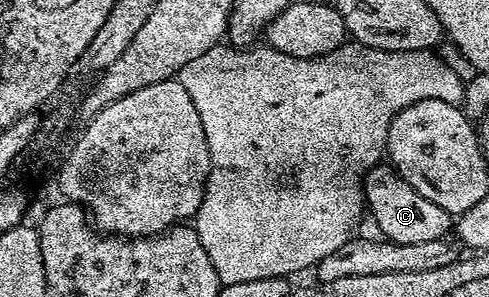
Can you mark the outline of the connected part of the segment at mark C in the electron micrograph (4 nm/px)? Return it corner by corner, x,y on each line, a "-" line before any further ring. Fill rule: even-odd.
380,163
369,169
363,178
363,194
366,210
372,215
380,233
386,240
398,245
420,245
425,242
444,240
453,229
453,217
431,200
425,199
409,186
388,164

